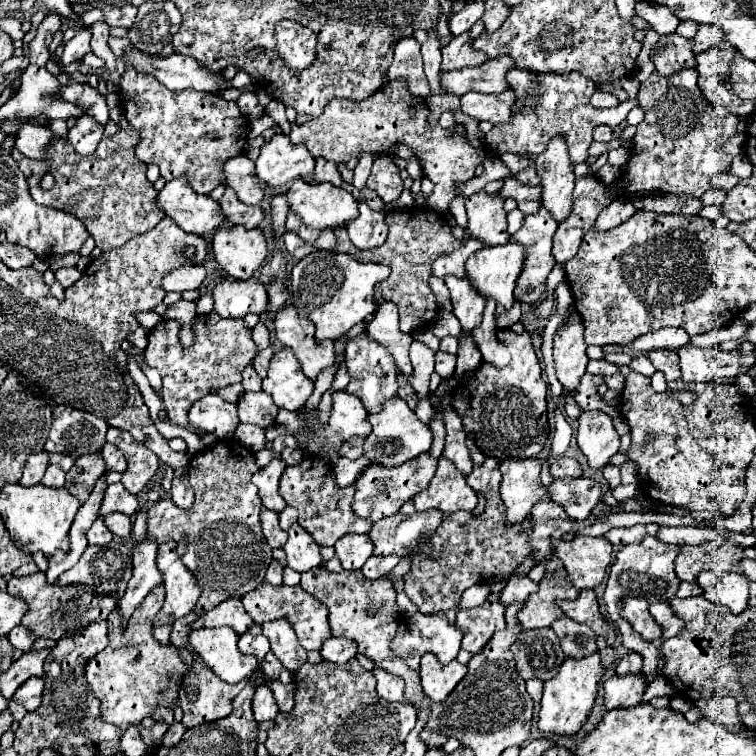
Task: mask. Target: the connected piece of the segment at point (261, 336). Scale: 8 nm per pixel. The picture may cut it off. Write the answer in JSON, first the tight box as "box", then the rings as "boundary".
{"box":[254,322,270,352],"boundary":[[[258,322],[256,326],[254,326],[254,342],[256,342],[256,352],[260,352],[260,350],[264,350],[268,344],[270,344],[270,334],[268,334],[268,328],[266,328],[266,324],[264,322]]]}

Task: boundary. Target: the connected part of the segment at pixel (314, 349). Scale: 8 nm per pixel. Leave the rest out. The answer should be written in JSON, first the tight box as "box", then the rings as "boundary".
{"box":[274,306,334,380],"boundary":[[[284,306],[274,320],[276,338],[294,352],[302,372],[316,380],[316,376],[334,364],[334,342],[318,342],[314,338],[314,322],[298,316],[294,306]]]}

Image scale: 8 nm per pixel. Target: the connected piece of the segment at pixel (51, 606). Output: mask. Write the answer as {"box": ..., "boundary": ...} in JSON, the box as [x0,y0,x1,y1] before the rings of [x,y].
{"box":[8,572,118,640],"boundary":[[[42,572],[26,576],[26,578],[10,578],[8,592],[12,596],[26,600],[28,604],[28,612],[22,618],[22,626],[32,630],[38,638],[50,638],[50,640],[68,638],[76,634],[80,628],[88,626],[90,622],[104,620],[118,604],[118,598],[112,598],[106,594],[94,594],[90,588],[82,584],[74,584],[68,588],[62,588],[58,584],[48,584]]]}

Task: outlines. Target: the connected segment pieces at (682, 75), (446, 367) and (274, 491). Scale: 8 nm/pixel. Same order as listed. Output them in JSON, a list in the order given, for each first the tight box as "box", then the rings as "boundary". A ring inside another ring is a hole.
[{"box":[616,70,746,196],"boundary":[[[682,70],[670,78],[662,78],[656,72],[650,74],[646,82],[640,84],[638,92],[640,106],[646,110],[646,118],[642,124],[638,124],[638,132],[634,136],[634,148],[632,156],[626,164],[626,170],[622,178],[616,184],[616,190],[620,194],[636,194],[636,192],[672,192],[672,194],[690,194],[690,196],[702,196],[710,188],[710,180],[716,178],[722,172],[730,170],[730,162],[734,156],[744,152],[746,134],[738,132],[738,116],[728,112],[722,106],[712,104],[702,90],[698,88],[698,74],[696,70]]]},{"box":[436,352,456,378],"boundary":[[[436,352],[436,372],[442,376],[442,378],[448,378],[454,374],[454,368],[456,368],[456,356],[450,356],[446,352]]]},{"box":[252,458,286,512],"boundary":[[[274,458],[268,466],[260,468],[252,476],[252,482],[258,486],[258,494],[260,494],[262,502],[264,502],[264,506],[268,510],[274,510],[274,512],[282,512],[286,508],[284,498],[278,494],[278,480],[280,480],[284,468],[286,468],[284,460]]]}]

